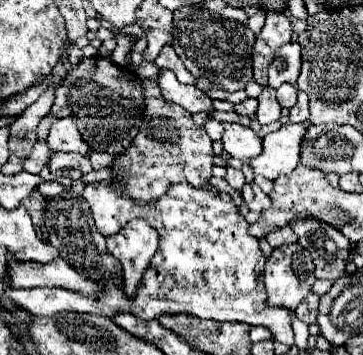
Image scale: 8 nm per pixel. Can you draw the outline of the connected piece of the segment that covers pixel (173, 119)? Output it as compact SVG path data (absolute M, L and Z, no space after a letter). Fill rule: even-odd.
M143 79L143 97L145 97L145 113L143 127L139 129L133 143L115 155L115 161L109 165L113 171L111 187L115 193L129 197L135 203L157 203L171 185L189 183L197 189L207 187L213 169L213 141L203 131L203 127L195 125L191 113L183 107L165 101L155 79Z

